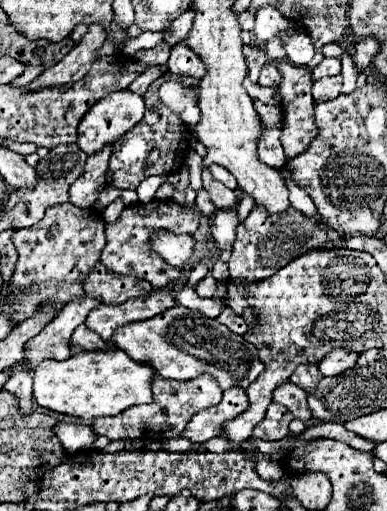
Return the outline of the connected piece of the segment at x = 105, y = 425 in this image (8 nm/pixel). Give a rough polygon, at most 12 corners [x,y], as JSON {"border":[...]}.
{"border":[[212,376],[154,378],[154,402],[92,422],[110,440],[176,438],[216,406]]}

